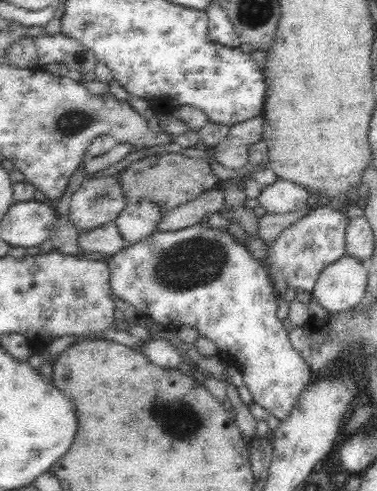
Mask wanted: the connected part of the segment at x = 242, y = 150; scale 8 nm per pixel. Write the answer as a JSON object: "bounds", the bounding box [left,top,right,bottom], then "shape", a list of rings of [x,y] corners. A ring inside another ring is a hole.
{"bounds":[214,115,263,168],"shape":[[[263,115],[231,125],[227,135],[214,148],[214,161],[226,168],[240,168],[248,165],[250,146],[262,139]]]}

